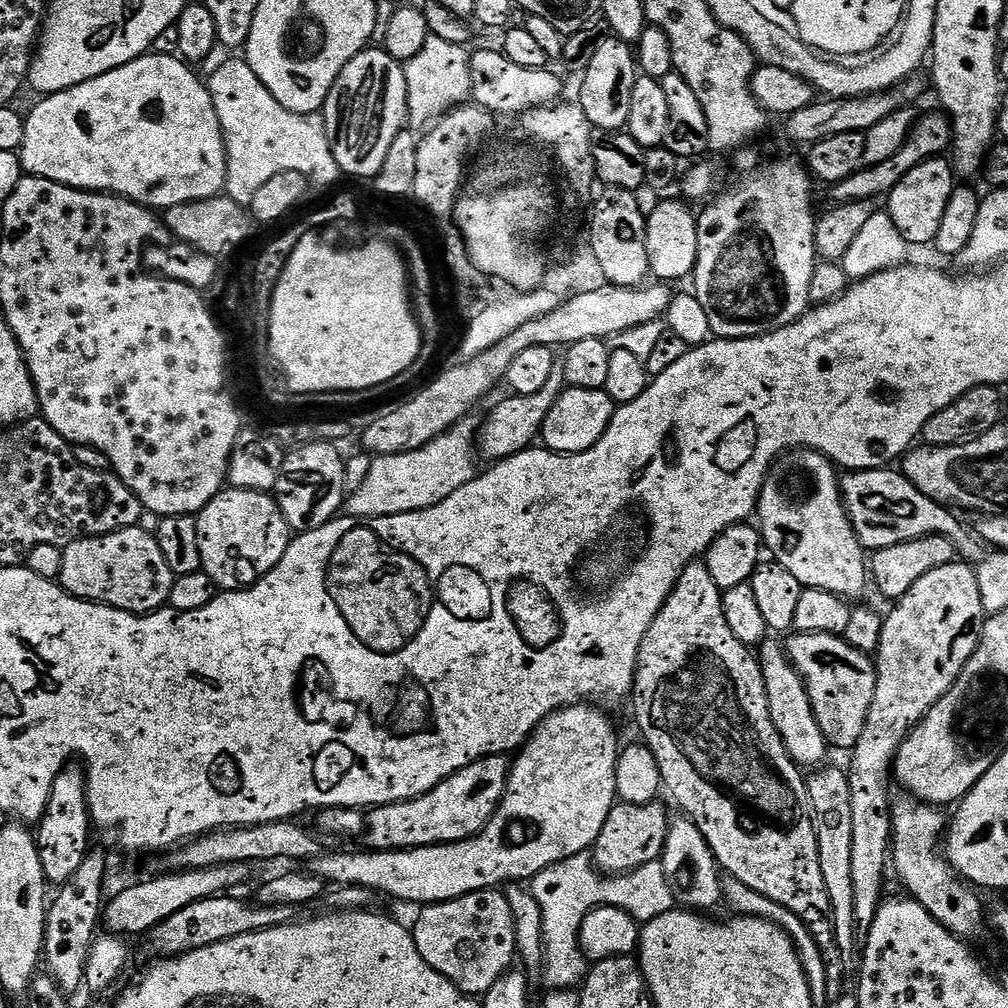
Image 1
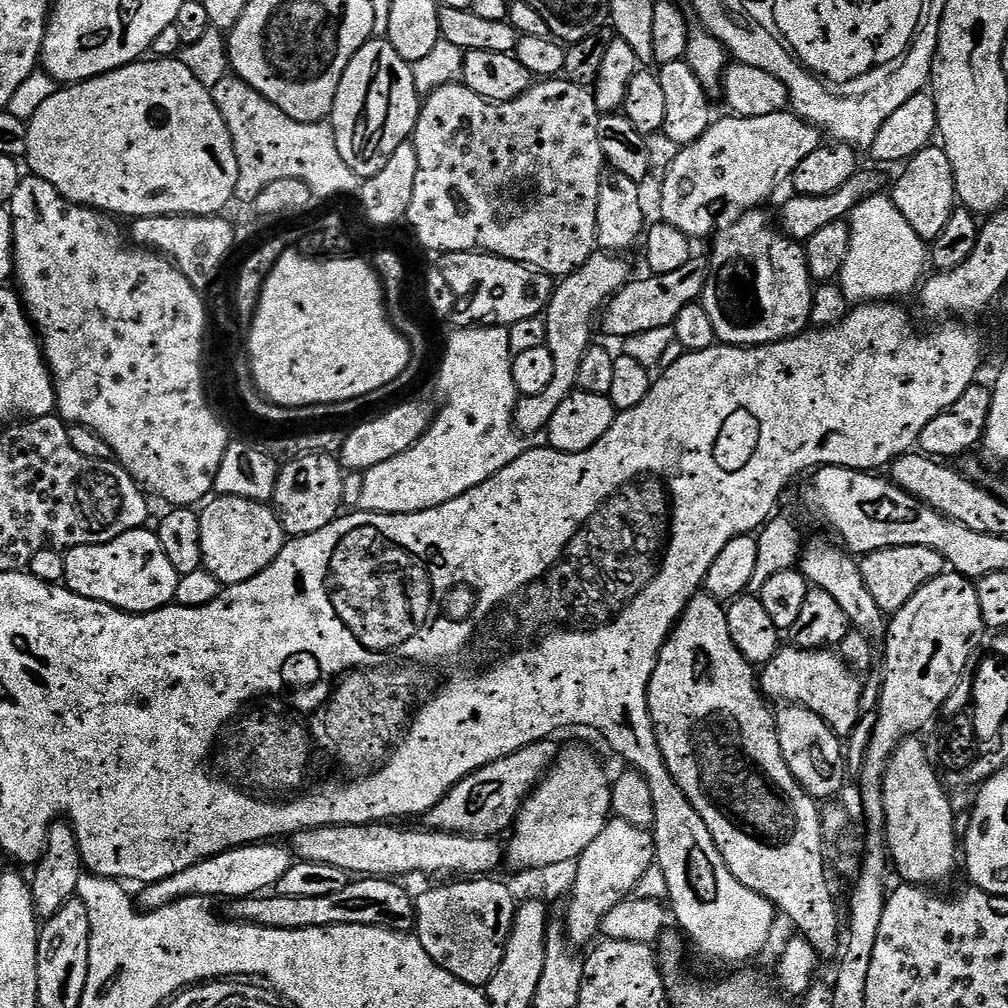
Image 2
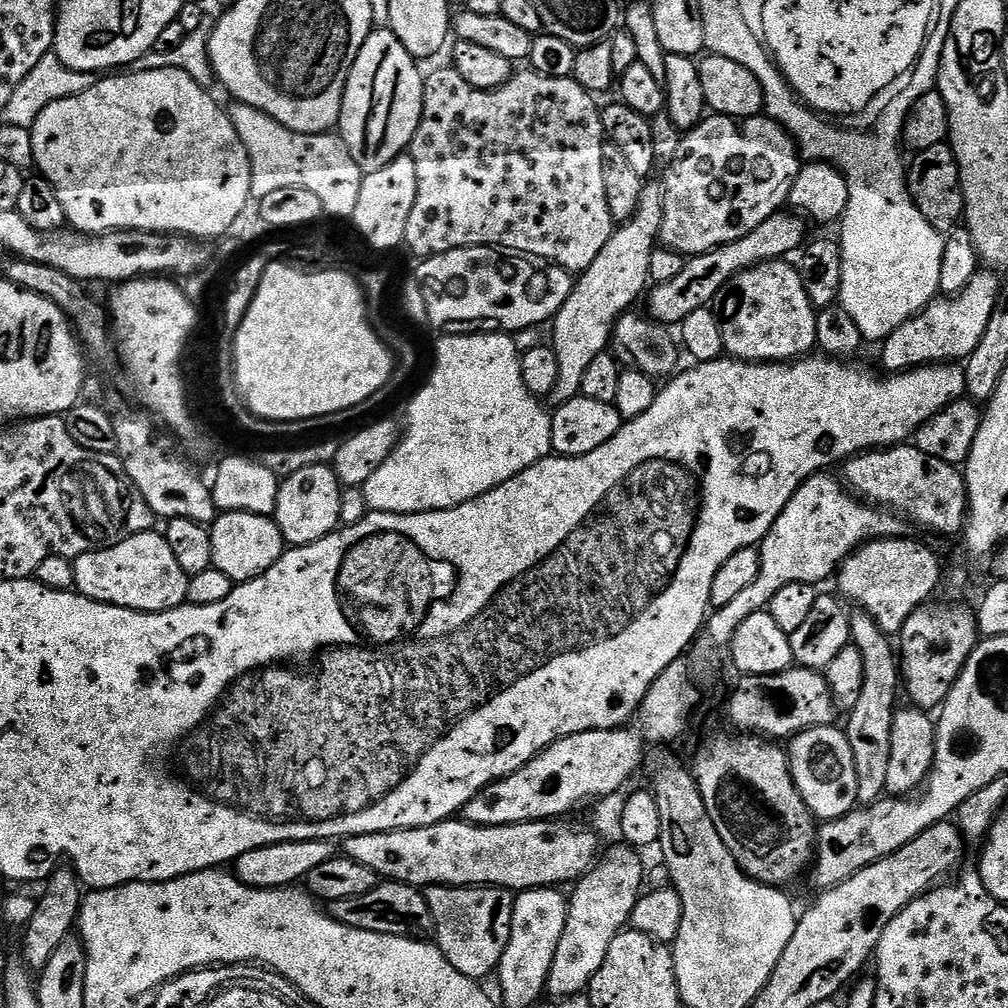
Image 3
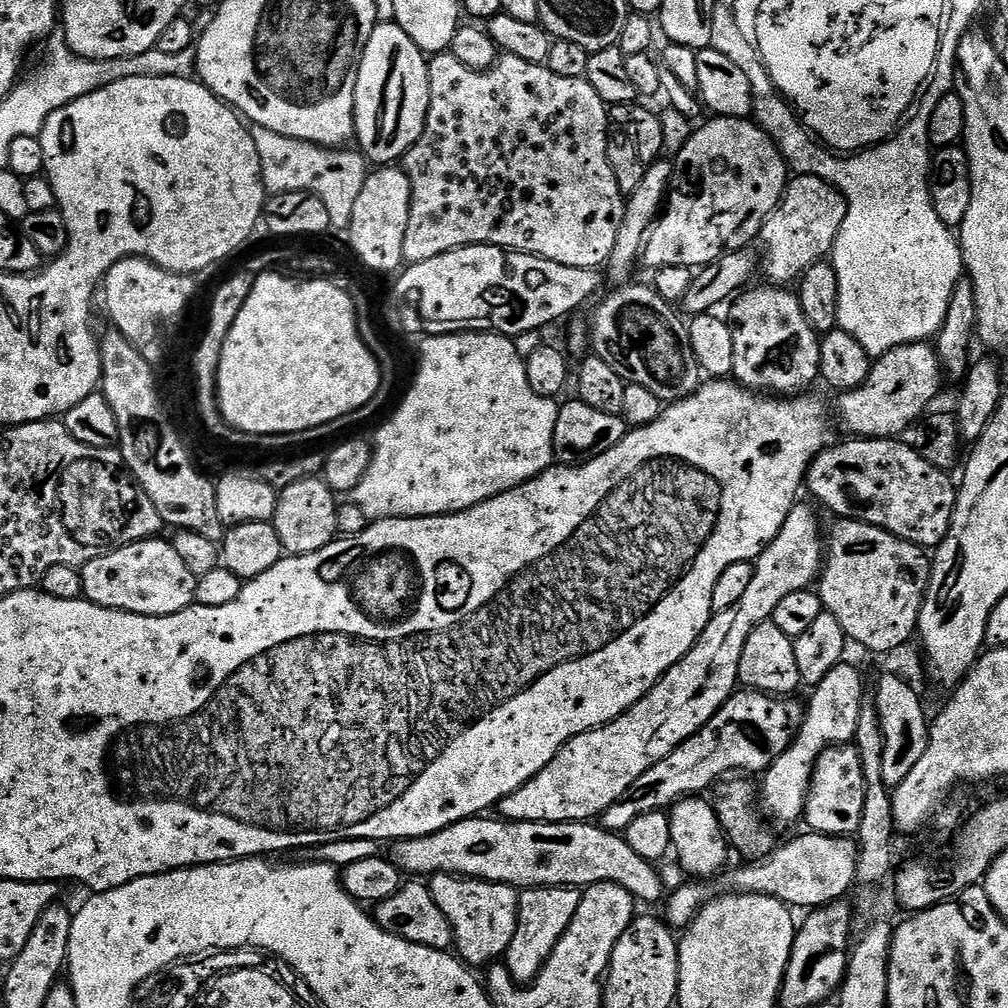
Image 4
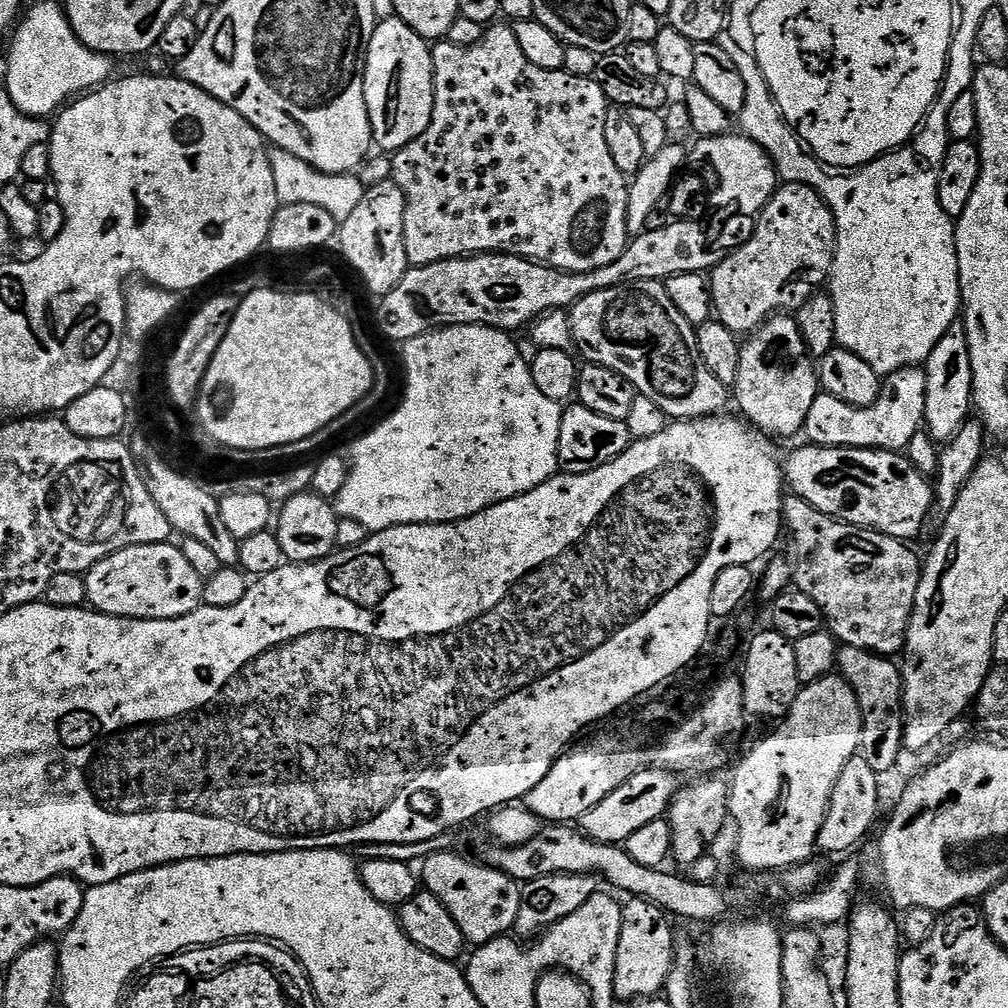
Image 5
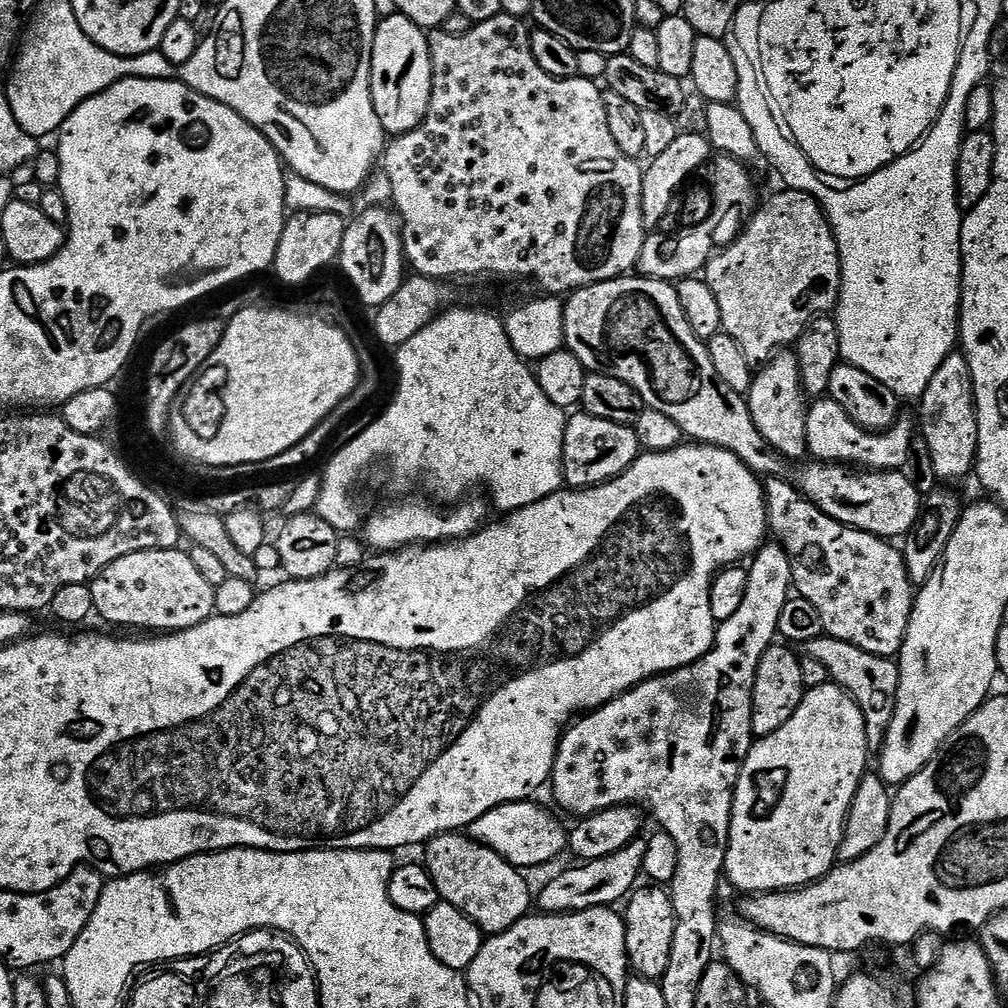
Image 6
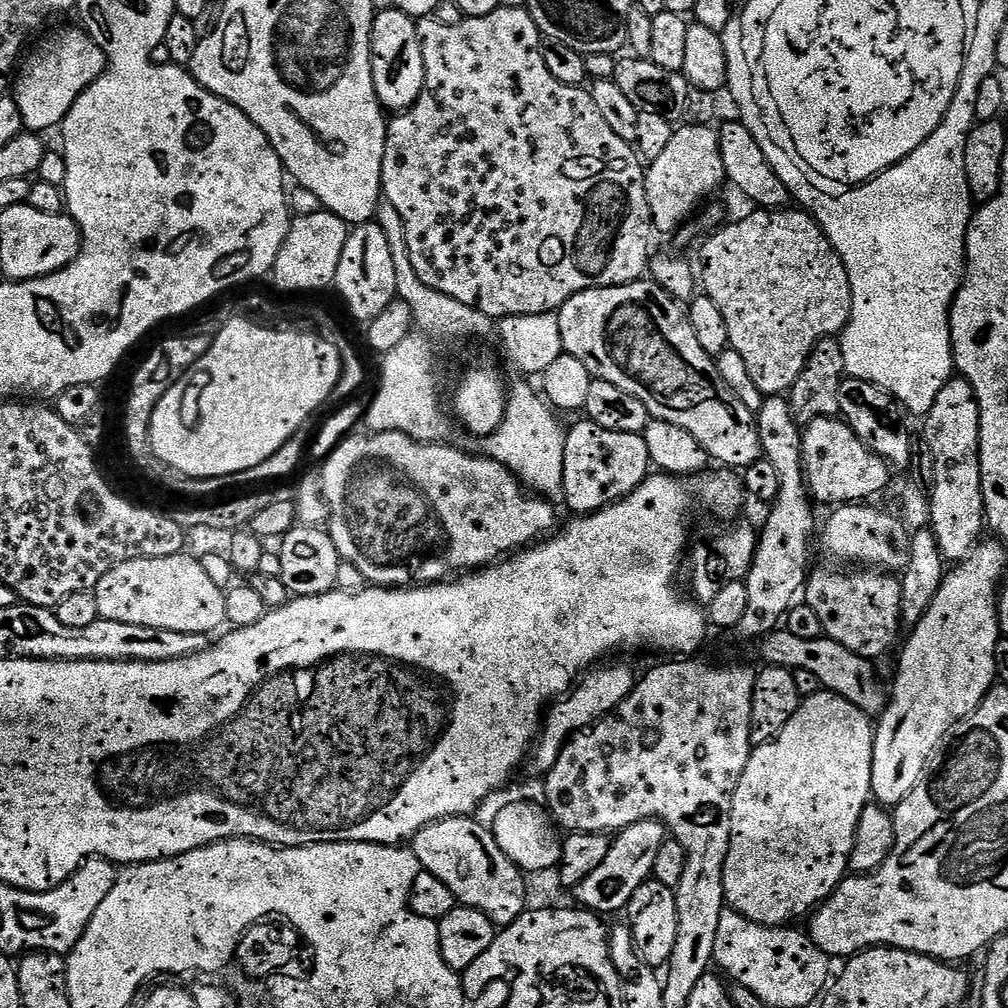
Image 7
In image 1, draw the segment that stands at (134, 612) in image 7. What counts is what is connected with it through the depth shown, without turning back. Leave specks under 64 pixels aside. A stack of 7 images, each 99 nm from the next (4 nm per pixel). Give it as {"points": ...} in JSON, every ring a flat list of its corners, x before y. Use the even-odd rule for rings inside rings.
{"points":[[137,526,111,532,105,536,87,536,81,540,73,540,63,549,62,570,58,581,60,587,80,600,108,604,123,612,147,614,165,607,174,577,170,566,166,566,166,558,162,558,162,550,158,550,155,535,151,531,143,532,142,529,143,527]]}

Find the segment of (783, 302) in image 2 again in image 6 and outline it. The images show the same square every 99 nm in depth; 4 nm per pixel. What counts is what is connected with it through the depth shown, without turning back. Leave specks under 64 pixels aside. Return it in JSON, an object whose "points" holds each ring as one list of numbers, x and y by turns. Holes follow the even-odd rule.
{"points":[[781,350,753,375,752,385,746,394,750,418,758,426,758,434,777,456,785,461,803,461,809,455,806,442,808,408,804,387,800,385,800,371,795,351],[805,403,805,404,804,404],[803,456,805,456,803,458]]}

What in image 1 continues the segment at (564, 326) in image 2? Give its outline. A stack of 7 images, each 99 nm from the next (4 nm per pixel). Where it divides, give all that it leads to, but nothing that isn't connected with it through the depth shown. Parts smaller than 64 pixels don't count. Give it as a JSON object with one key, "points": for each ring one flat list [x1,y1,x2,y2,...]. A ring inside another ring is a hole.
{"points":[[557,370,550,374,546,386,534,394,508,394,505,400,500,400,492,408,492,413,485,418,484,424,478,428,478,448,481,453,489,456,489,461,504,460,531,448,537,443,538,437,543,433,546,414,550,414,550,406,560,397,566,385,563,371]]}

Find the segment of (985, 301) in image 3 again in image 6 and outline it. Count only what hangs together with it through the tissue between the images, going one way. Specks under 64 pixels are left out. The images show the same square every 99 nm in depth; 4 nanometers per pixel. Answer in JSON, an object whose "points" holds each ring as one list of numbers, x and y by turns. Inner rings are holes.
{"points":[[820,398,816,405,808,408,806,418,806,442,809,453,817,461,837,466,859,466,874,472,894,472,903,469,906,458,912,449,914,424,905,418,897,419,885,432,868,432,855,422,831,398],[913,432,913,433,912,433],[816,455,816,456,815,456]]}

